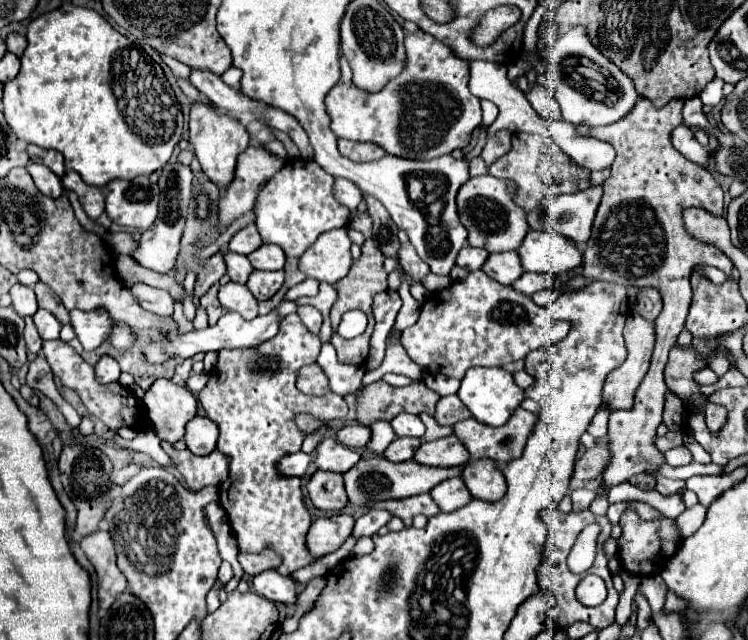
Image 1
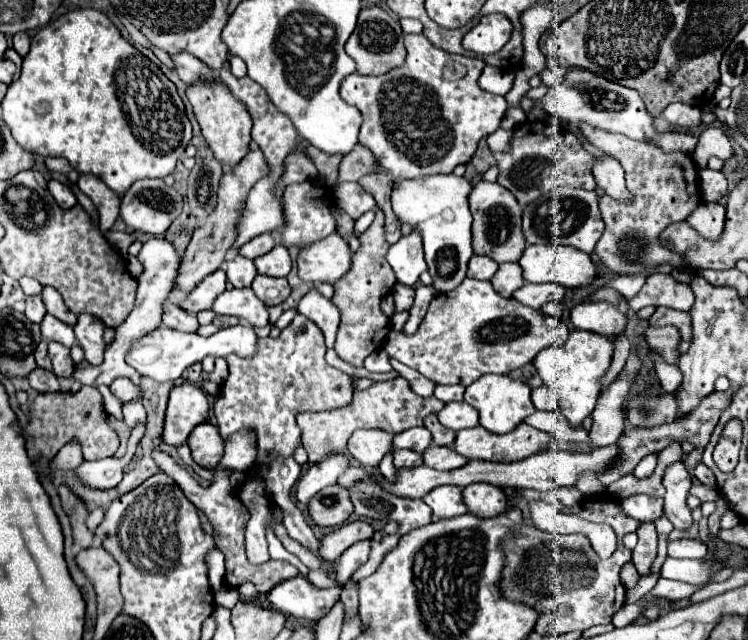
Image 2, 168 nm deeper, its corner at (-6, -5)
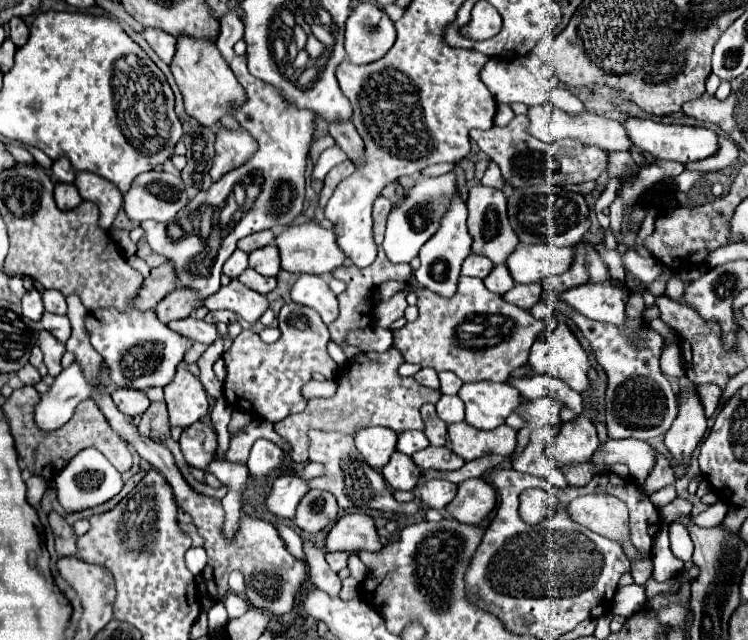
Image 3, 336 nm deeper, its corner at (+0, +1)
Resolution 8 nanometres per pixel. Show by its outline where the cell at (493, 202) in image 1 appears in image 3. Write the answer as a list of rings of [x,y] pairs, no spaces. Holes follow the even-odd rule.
[[[476,185],[476,187],[470,189],[470,197],[466,201],[466,207],[468,207],[468,233],[474,239],[472,251],[478,253],[478,255],[488,257],[490,261],[494,261],[494,265],[506,263],[508,255],[518,245],[518,237],[516,237],[516,233],[512,231],[512,227],[508,223],[504,193],[498,191],[498,189],[484,187],[484,185]]]

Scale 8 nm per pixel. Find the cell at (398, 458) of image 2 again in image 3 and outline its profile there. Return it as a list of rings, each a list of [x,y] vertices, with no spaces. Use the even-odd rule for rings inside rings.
[[[394,453],[388,461],[388,465],[382,469],[384,479],[392,489],[400,491],[412,491],[422,475],[422,469],[414,465],[414,461],[404,453]]]

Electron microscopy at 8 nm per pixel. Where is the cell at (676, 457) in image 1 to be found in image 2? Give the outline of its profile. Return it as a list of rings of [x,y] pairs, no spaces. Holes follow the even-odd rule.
[[[698,463],[698,465],[696,465],[694,475],[696,475],[696,479],[698,479],[700,483],[704,483],[704,485],[708,485],[708,487],[716,487],[716,479],[714,479],[712,471],[710,471],[704,463]]]

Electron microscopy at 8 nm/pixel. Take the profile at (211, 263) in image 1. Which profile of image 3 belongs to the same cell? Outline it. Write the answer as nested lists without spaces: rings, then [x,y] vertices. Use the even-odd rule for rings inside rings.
[[[174,289],[168,297],[164,297],[160,301],[160,305],[156,305],[156,317],[162,323],[174,321],[174,319],[184,319],[188,315],[192,315],[192,311],[196,307],[200,307],[200,299],[196,297],[196,293],[192,293],[190,289]]]

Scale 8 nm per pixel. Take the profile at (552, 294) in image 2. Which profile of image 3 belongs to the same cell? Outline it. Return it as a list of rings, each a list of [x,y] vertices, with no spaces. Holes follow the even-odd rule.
[[[536,283],[536,285],[514,285],[514,289],[504,293],[502,299],[528,311],[540,301],[540,295],[542,295],[542,283]]]

